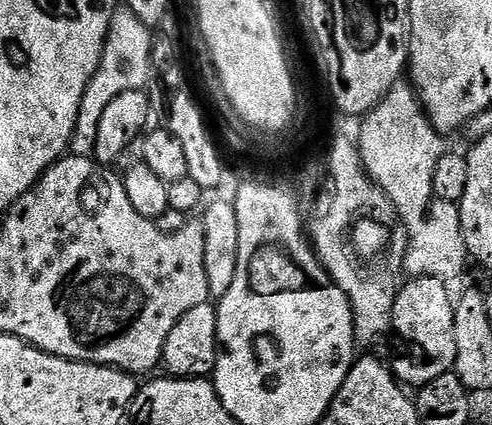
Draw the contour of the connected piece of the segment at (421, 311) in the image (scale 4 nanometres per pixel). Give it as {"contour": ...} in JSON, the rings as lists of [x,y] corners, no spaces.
{"contour":[[[415,277],[406,280],[405,286],[397,289],[397,298],[393,301],[392,332],[398,333],[409,344],[409,353],[405,353],[397,362],[392,362],[394,377],[402,386],[420,387],[431,383],[431,379],[439,379],[439,375],[450,372],[457,358],[455,351],[455,319],[453,318],[454,298],[449,298],[449,289],[444,280],[439,277]]]}

